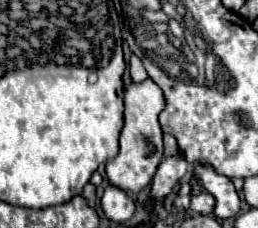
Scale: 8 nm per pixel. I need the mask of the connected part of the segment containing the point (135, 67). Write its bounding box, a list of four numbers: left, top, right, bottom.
[131,57,149,83]

